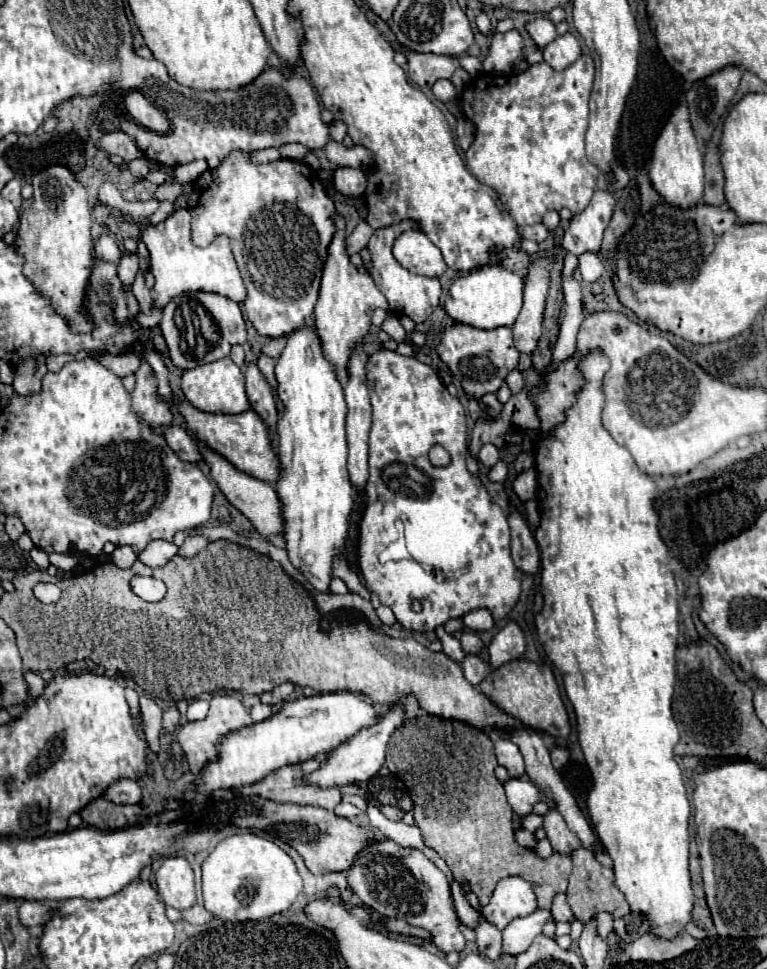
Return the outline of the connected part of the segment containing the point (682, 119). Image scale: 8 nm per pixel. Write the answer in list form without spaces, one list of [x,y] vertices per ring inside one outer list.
[[[677,106],[661,130],[653,146],[649,178],[655,190],[659,190],[659,196],[671,206],[691,208],[703,200],[703,154],[699,152],[697,138],[689,124],[689,110],[685,106]]]

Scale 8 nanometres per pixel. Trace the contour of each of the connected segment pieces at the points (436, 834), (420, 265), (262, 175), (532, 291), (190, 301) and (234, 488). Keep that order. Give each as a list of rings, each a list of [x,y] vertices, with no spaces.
[[[431,714],[417,716],[415,720],[407,720],[403,726],[395,730],[387,744],[387,768],[399,776],[409,788],[413,800],[413,816],[415,824],[421,828],[423,840],[429,848],[437,850],[437,854],[447,862],[455,880],[467,882],[475,894],[479,894],[481,904],[487,904],[487,890],[493,890],[497,880],[503,876],[523,876],[529,878],[537,890],[553,890],[553,896],[567,890],[567,878],[571,874],[571,858],[561,854],[551,854],[551,858],[539,858],[535,850],[523,848],[515,842],[513,830],[513,810],[507,804],[501,782],[495,778],[493,770],[497,766],[495,750],[491,738],[463,722],[445,720]]]
[[[407,230],[397,238],[393,244],[393,256],[413,274],[439,278],[447,270],[441,250],[419,230]]]
[[[231,150],[231,154],[215,168],[215,172],[205,170],[199,176],[199,182],[193,182],[187,210],[191,214],[191,238],[195,246],[205,248],[219,234],[225,234],[231,240],[233,256],[247,288],[247,300],[243,302],[243,306],[247,318],[253,322],[259,334],[277,338],[313,320],[313,308],[317,304],[327,246],[337,232],[337,226],[333,224],[333,216],[337,214],[335,204],[325,194],[325,188],[313,168],[287,158],[267,164],[253,164],[249,160],[249,152]]]
[[[539,258],[529,266],[529,276],[523,290],[523,308],[513,324],[513,340],[519,352],[531,354],[541,336],[545,298],[549,288],[549,258]]]
[[[189,292],[175,296],[163,308],[159,326],[169,348],[169,358],[181,370],[197,368],[201,364],[225,358],[231,346],[243,344],[247,340],[247,328],[239,304],[221,294],[209,292]]]
[[[199,444],[199,448],[201,448],[201,454],[203,454],[205,462],[207,462],[209,468],[211,468],[213,480],[219,484],[219,488],[221,488],[221,492],[227,496],[227,500],[229,500],[235,508],[239,508],[263,536],[281,534],[281,532],[283,532],[281,502],[279,502],[279,498],[277,498],[275,488],[273,488],[269,482],[257,480],[257,478],[253,478],[253,476],[249,476],[249,474],[239,472],[231,462],[227,462],[223,456],[219,456],[217,452],[209,450],[207,446]]]

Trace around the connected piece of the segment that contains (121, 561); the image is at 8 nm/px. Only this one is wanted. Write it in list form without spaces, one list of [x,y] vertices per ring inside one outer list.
[[[117,546],[115,552],[111,554],[111,560],[119,566],[119,568],[131,568],[137,562],[137,554],[129,548],[129,546]]]

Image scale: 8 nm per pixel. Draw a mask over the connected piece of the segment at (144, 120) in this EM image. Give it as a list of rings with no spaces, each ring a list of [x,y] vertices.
[[[129,92],[121,100],[121,106],[141,126],[145,126],[145,128],[149,128],[153,132],[159,132],[159,134],[169,132],[167,116],[159,108],[155,108],[141,92]]]

